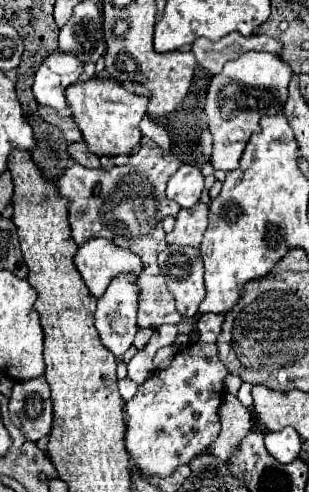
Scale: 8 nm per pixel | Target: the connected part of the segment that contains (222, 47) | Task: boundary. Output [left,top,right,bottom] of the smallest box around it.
[192,33,282,75]

